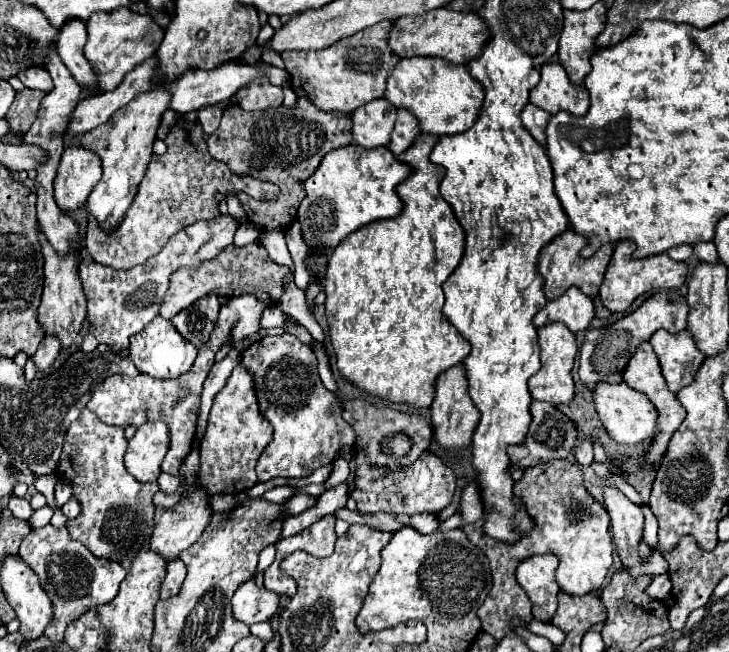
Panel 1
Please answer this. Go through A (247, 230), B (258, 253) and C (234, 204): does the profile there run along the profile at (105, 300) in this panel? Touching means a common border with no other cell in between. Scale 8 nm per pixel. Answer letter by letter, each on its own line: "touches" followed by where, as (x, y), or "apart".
A: touches (235, 233)
B: touches (188, 267)
C: touches (235, 218)

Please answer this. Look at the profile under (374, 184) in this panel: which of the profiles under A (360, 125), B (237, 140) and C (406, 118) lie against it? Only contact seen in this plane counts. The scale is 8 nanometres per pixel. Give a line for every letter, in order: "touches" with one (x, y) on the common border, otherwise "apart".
A: touches (369, 148)
B: touches (314, 172)
C: touches (391, 151)

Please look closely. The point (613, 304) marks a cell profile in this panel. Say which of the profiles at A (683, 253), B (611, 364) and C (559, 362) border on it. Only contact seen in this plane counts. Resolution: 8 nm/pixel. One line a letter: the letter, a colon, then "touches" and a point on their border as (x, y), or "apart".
A: touches (674, 259)
B: touches (665, 290)
C: apart

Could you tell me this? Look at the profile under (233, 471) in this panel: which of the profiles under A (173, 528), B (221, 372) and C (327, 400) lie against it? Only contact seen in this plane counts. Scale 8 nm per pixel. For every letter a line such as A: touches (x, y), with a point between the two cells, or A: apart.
A: touches (205, 488)
B: touches (213, 401)
C: touches (260, 413)

